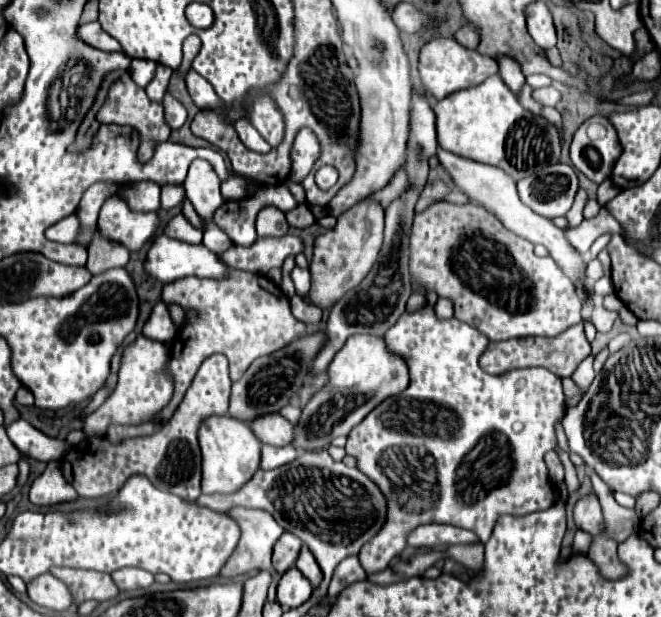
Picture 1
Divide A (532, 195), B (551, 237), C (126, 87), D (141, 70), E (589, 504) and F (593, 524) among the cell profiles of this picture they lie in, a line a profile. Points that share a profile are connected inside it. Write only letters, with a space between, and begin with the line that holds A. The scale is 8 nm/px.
A
B
C
D
E F

